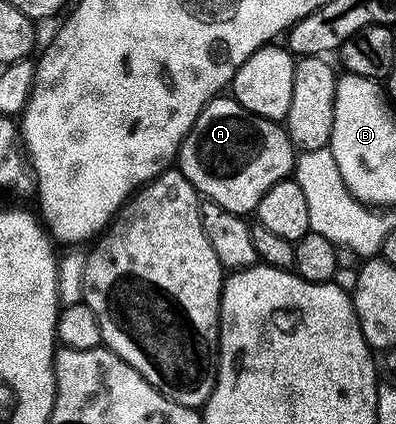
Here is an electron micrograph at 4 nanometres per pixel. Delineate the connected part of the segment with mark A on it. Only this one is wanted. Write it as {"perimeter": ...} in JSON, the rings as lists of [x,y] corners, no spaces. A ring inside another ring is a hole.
{"perimeter":[[[217,96],[207,102],[190,132],[180,141],[178,169],[194,184],[194,188],[207,201],[218,204],[230,212],[248,216],[255,211],[258,200],[274,188],[282,179],[295,171],[298,151],[293,146],[287,129],[280,122],[272,122],[257,114],[252,114],[231,96]]]}

